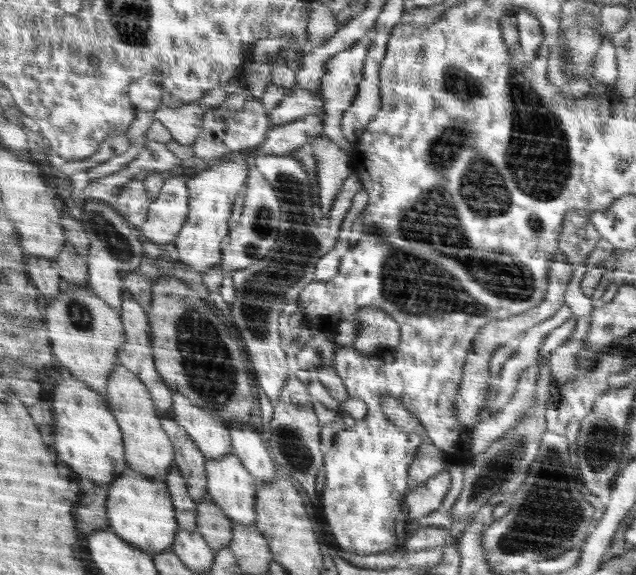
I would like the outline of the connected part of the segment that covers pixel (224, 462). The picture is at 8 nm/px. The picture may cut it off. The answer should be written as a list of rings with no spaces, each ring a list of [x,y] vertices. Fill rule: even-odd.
[[[230,452],[228,456],[222,456],[216,460],[205,459],[205,471],[207,476],[208,494],[210,498],[224,511],[224,514],[233,522],[241,525],[256,524],[257,494],[263,488],[263,482],[258,477],[250,474],[242,460],[236,453]]]

